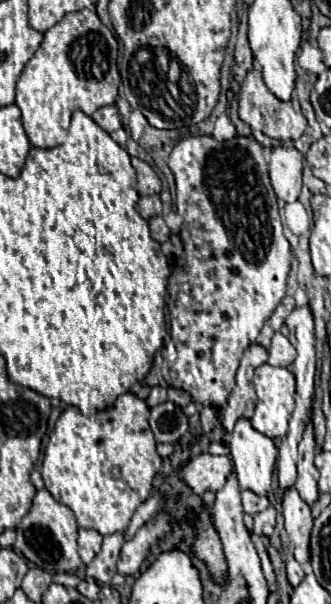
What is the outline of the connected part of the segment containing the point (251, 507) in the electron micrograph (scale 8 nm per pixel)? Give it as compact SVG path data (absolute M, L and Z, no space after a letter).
M246 489L246 491L242 491L242 505L244 505L246 513L256 515L256 513L264 511L270 505L270 501L268 501L268 497L260 497L260 495L252 493L250 489Z

